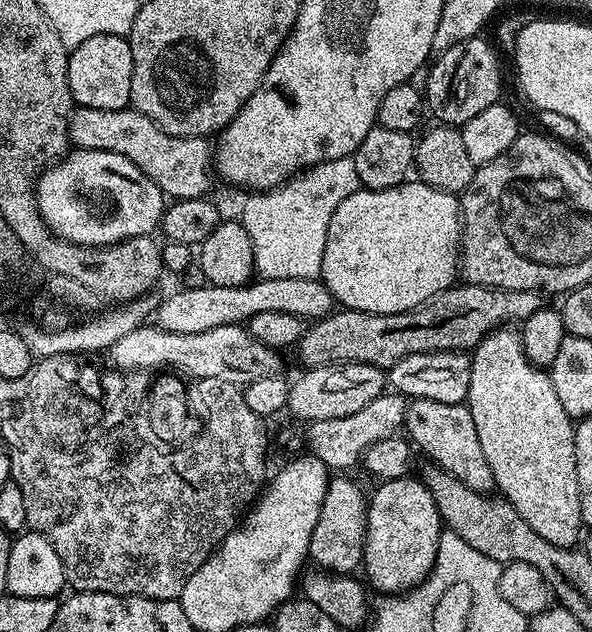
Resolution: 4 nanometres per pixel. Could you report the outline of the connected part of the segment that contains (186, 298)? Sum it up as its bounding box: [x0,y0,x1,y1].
[154,278,333,334]

